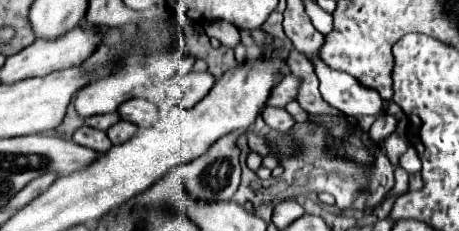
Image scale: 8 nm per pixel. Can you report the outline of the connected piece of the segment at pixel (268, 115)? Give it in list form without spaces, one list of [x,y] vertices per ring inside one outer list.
[[[266,107],[262,111],[262,117],[266,121],[268,127],[272,127],[274,131],[286,131],[288,127],[294,125],[294,119],[286,113],[286,109],[276,109],[276,107]]]

